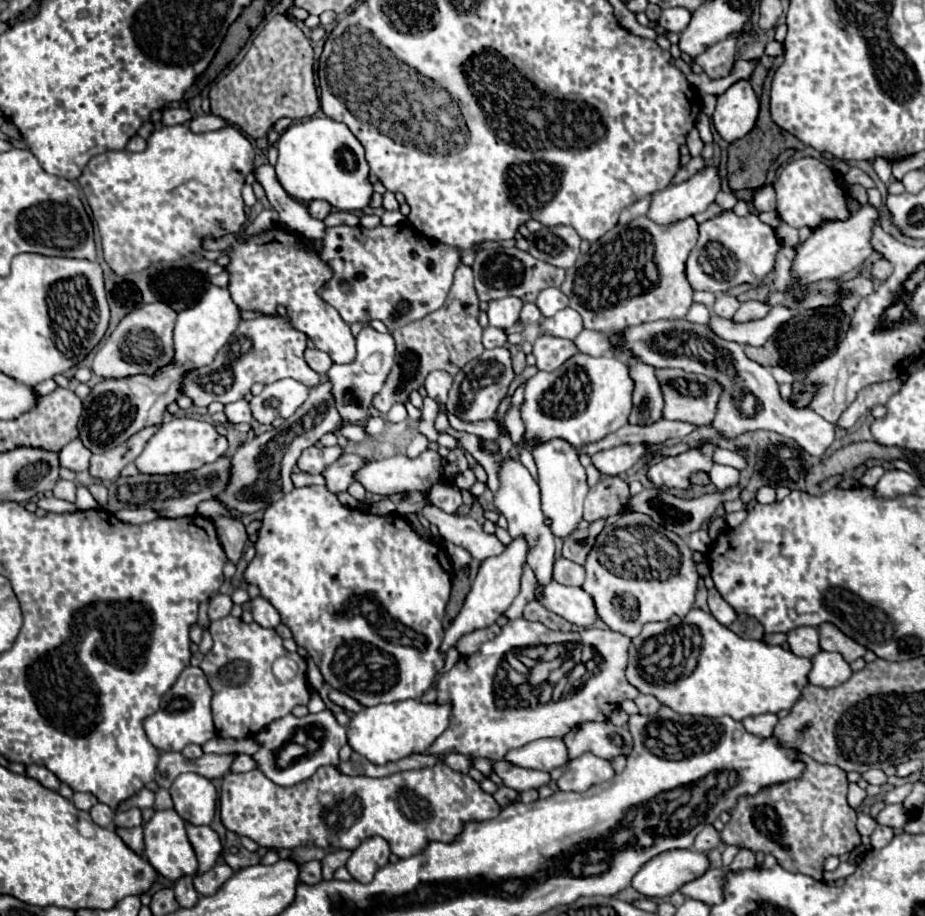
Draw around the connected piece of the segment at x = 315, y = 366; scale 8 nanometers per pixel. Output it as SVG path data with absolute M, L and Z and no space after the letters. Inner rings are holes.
M307 349L305 351L305 361L309 363L309 367L313 371L317 371L319 375L325 375L325 371L329 371L329 367L333 365L331 357L319 349Z

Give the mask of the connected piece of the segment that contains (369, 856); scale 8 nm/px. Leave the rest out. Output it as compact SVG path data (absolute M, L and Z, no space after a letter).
M369 837L365 839L347 861L347 871L353 875L353 879L361 883L369 883L375 873L389 863L389 845L381 837Z

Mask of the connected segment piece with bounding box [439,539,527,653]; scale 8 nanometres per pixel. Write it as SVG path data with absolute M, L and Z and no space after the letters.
M513 539L513 543L509 547L505 547L505 551L501 555L489 557L481 563L477 577L471 585L469 595L465 597L465 603L463 603L459 615L445 629L445 637L439 647L441 653L447 653L451 647L455 647L463 635L467 635L479 627L491 627L497 621L497 617L509 609L513 599L519 595L521 567L525 563L525 557L527 557L527 543L523 539Z

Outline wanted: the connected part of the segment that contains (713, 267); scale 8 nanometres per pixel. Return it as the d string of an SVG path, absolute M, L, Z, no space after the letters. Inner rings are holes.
M723 211L721 215L699 225L699 241L689 253L685 275L693 289L711 293L727 291L729 287L741 283L757 283L773 271L779 249L781 243L775 229L763 223L755 213L739 217L733 211Z

